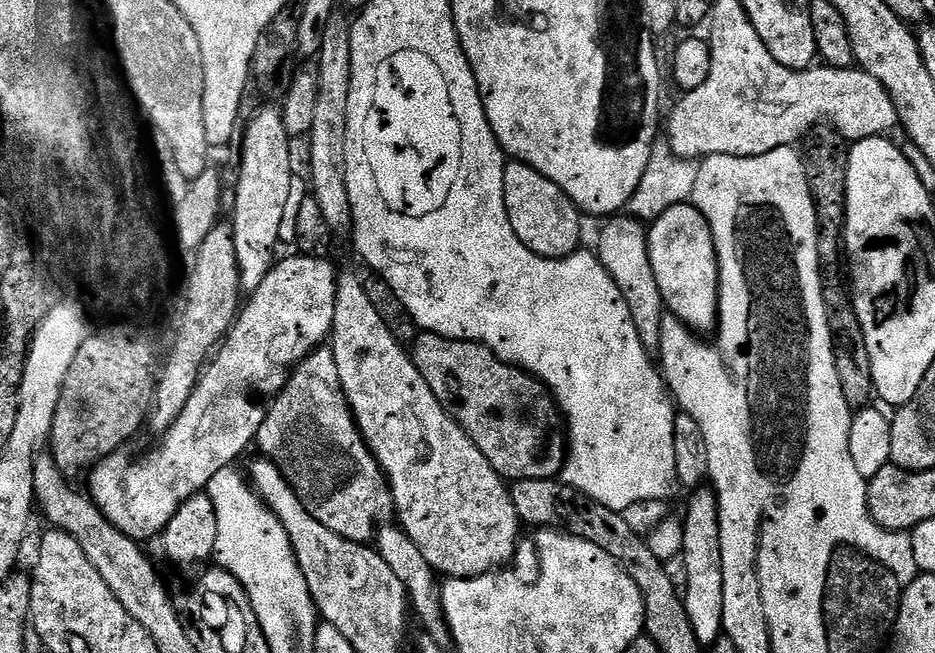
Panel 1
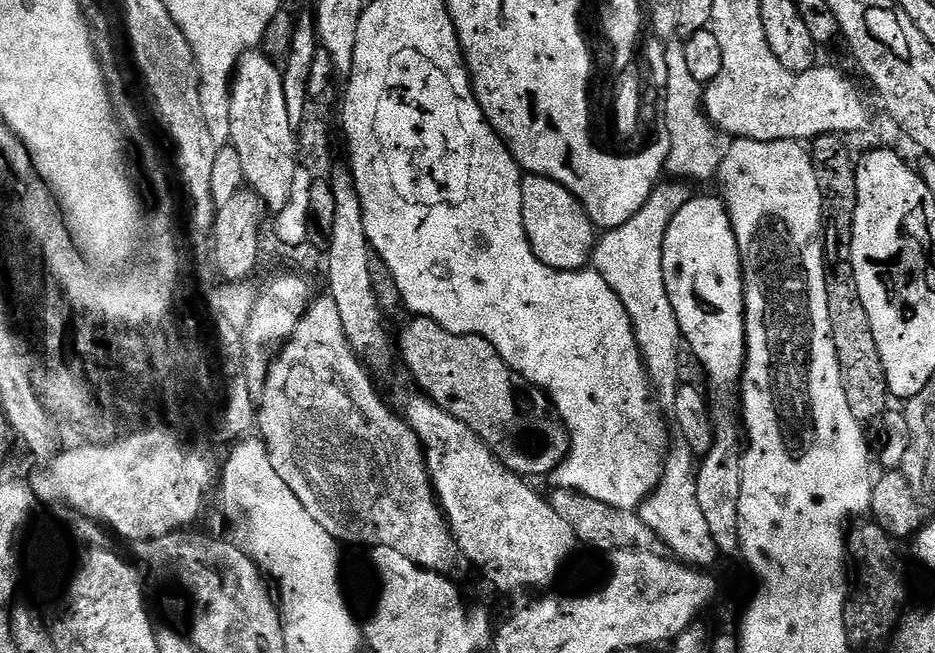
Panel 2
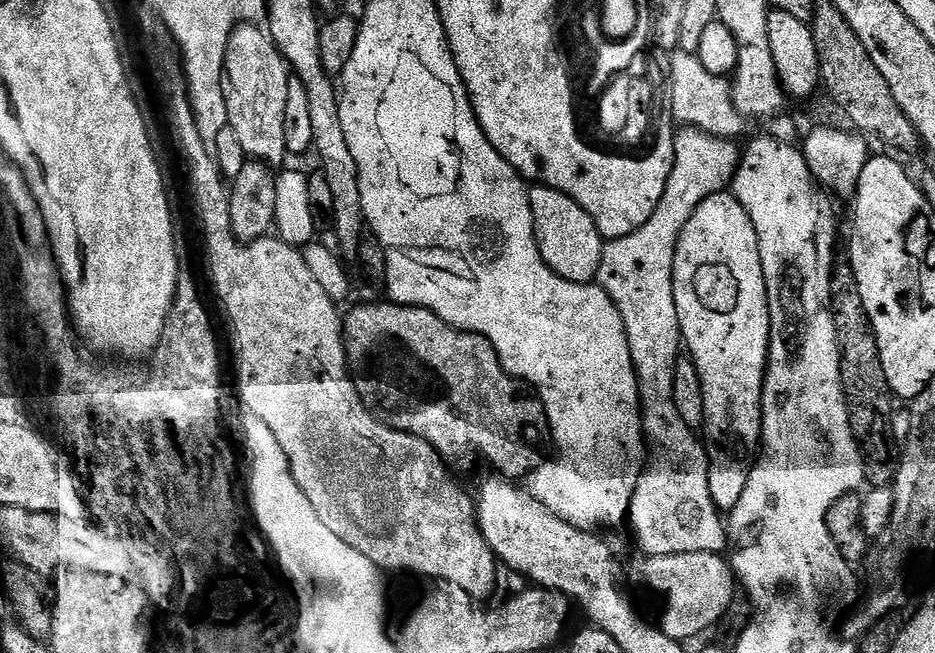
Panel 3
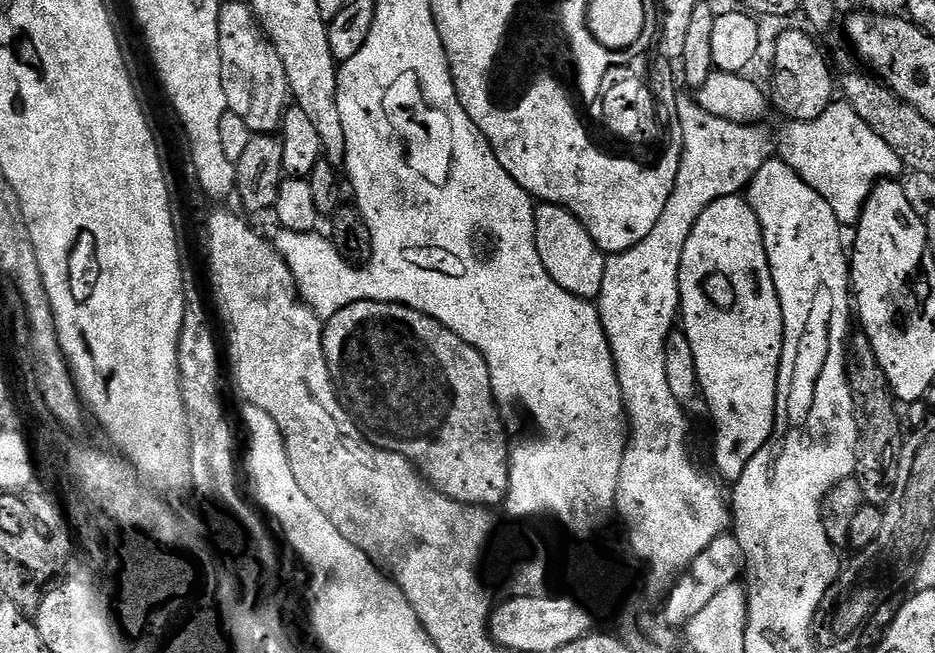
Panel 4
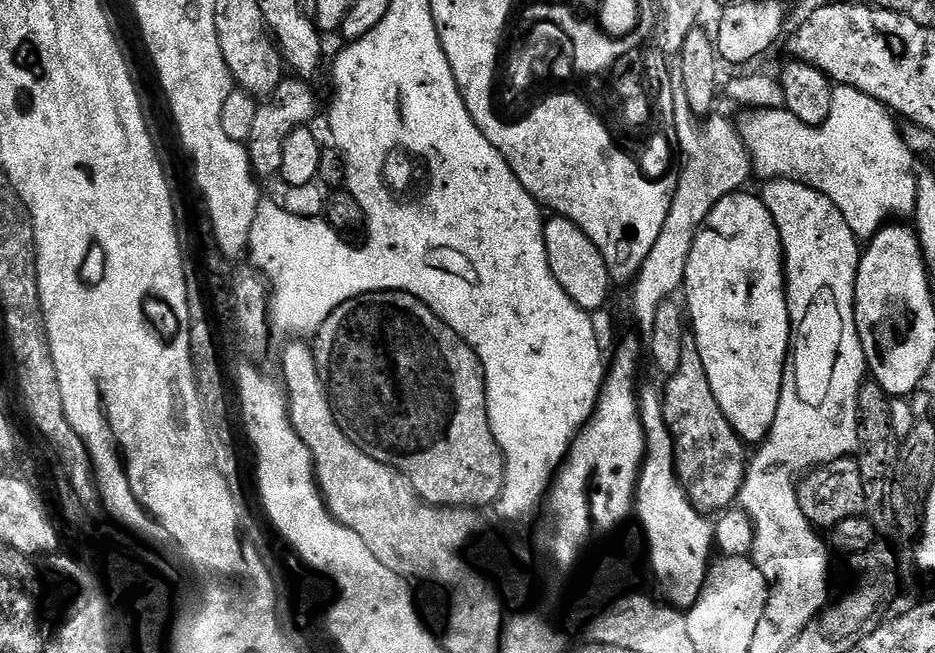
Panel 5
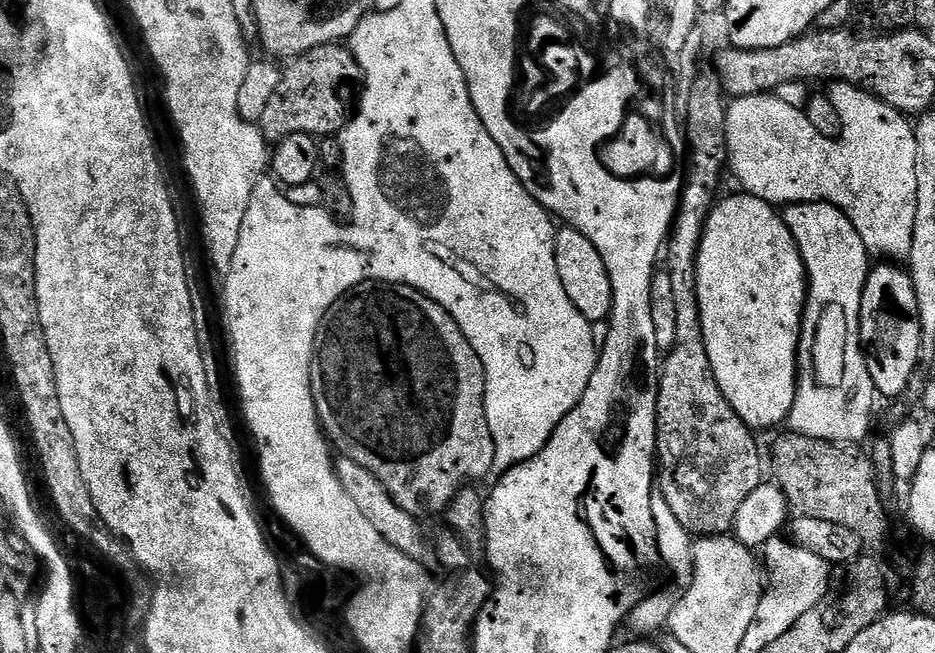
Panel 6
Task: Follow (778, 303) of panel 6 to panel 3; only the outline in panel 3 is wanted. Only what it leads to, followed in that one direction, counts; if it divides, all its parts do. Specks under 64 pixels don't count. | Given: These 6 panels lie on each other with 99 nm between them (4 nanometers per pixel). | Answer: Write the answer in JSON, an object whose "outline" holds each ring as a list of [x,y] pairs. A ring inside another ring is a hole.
{"outline":[[[725,190],[715,193],[712,197],[701,202],[697,209],[690,214],[690,220],[686,222],[685,228],[681,230],[681,236],[677,240],[677,248],[674,250],[673,262],[673,294],[674,302],[677,304],[678,322],[680,323],[680,335],[683,347],[687,355],[694,362],[698,370],[698,378],[702,382],[702,402],[704,403],[704,422],[702,432],[706,437],[709,466],[709,488],[710,496],[721,513],[728,514],[734,506],[738,506],[738,498],[742,498],[742,490],[746,490],[748,473],[754,463],[754,457],[762,444],[762,433],[764,431],[764,411],[760,403],[764,393],[764,376],[768,372],[768,351],[770,350],[770,316],[768,306],[768,295],[766,294],[766,282],[762,274],[760,262],[760,251],[758,250],[758,238],[746,210],[736,201],[731,191]]]}

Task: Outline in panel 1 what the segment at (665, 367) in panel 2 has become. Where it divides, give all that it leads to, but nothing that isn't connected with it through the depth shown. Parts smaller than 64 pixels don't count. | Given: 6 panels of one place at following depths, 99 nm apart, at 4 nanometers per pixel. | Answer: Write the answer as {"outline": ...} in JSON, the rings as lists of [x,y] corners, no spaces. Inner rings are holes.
{"outline":[[[626,214],[611,217],[605,224],[596,246],[597,256],[622,290],[644,348],[649,352],[657,351],[661,344],[661,326],[666,315],[666,305],[650,264],[647,229],[641,221]]]}

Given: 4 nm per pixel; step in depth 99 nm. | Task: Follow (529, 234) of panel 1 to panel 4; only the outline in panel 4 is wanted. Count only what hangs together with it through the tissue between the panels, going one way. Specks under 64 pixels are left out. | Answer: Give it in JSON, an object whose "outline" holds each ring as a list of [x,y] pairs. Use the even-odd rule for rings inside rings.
{"outline":[[[543,202],[535,205],[536,217],[534,226],[536,227],[536,245],[538,246],[538,258],[542,258],[542,266],[546,266],[546,274],[562,286],[570,294],[574,294],[583,300],[595,301],[602,290],[602,278],[606,269],[606,254],[596,245],[594,238],[566,210],[557,204],[546,204]]]}

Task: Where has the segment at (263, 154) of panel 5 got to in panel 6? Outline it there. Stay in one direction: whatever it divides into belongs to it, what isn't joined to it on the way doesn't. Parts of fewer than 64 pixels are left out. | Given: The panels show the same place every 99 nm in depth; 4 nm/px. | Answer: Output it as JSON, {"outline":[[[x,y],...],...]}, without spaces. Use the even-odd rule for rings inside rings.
{"outline":[[[343,43],[324,44],[304,56],[297,56],[283,69],[278,90],[274,90],[262,113],[258,127],[265,141],[279,142],[290,134],[335,137],[350,119],[350,108],[348,112],[340,91],[344,88],[346,95],[355,97],[361,80],[362,73],[356,55],[352,53],[351,47]]]}

